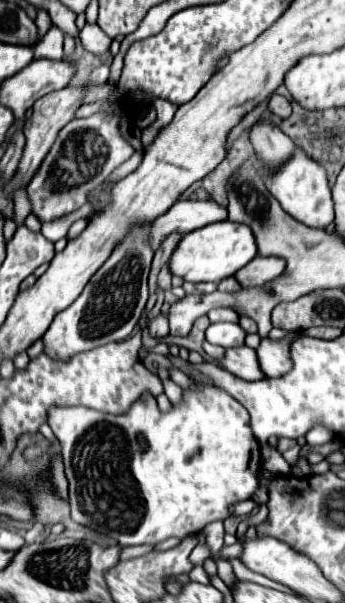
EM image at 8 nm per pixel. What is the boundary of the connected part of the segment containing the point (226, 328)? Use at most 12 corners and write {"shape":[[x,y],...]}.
{"shape":[[235,322],[211,324],[205,338],[223,348],[243,346],[247,332]]}

